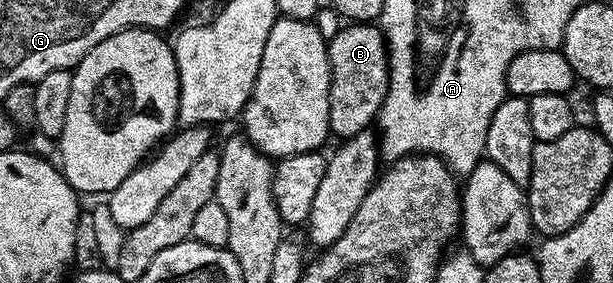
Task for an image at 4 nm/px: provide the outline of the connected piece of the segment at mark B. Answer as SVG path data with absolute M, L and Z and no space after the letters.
M347 24L329 39L327 55L331 65L329 124L336 139L351 138L378 119L387 95L387 40L375 24Z

